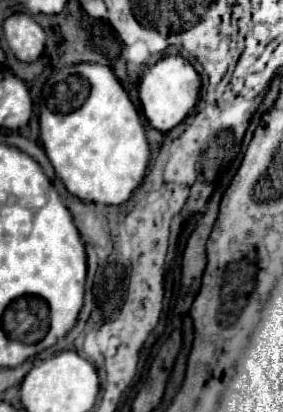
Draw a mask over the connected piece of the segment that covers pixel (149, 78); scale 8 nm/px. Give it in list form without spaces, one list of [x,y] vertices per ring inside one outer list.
[[[169,55],[169,57],[159,59],[141,77],[141,83],[139,83],[139,99],[141,99],[143,113],[145,113],[147,121],[161,133],[171,131],[195,107],[197,97],[199,97],[199,89],[201,89],[201,79],[187,59],[183,59],[181,55]]]

